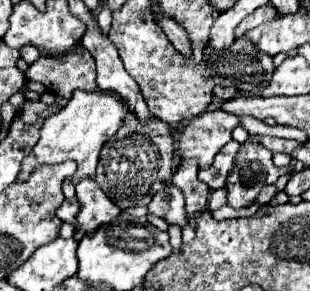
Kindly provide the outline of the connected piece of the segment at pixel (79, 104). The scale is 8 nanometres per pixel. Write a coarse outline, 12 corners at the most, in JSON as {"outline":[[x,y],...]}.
{"outline":[[74,91],[44,121],[22,163],[78,163],[74,185],[94,177],[102,145],[128,109],[114,91]]}

